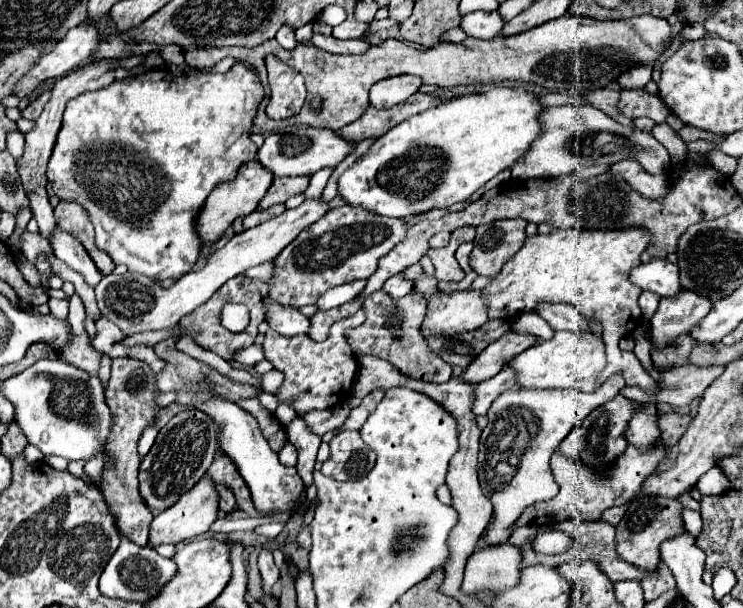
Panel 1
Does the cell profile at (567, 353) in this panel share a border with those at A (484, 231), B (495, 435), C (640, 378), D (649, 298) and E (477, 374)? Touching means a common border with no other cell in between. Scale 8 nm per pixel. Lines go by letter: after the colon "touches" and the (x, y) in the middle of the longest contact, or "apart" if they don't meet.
A: apart
B: touches (562, 388)
C: touches (606, 359)
D: apart
E: touches (523, 350)

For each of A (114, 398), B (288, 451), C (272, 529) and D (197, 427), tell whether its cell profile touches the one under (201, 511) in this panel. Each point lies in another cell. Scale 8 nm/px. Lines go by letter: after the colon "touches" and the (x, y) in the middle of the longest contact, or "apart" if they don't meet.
A: touches (149, 527)
B: apart
C: apart
D: touches (182, 494)

